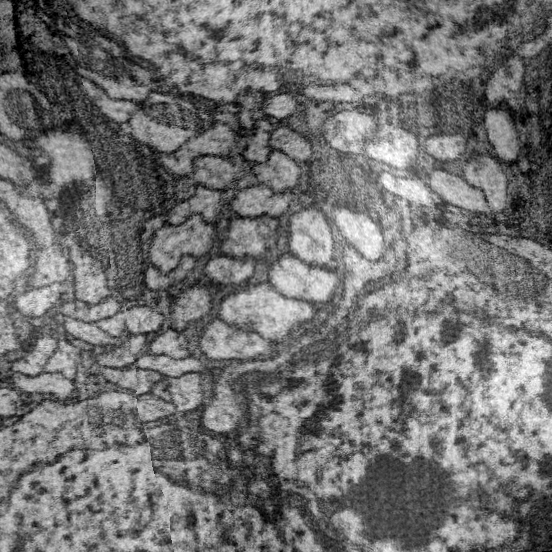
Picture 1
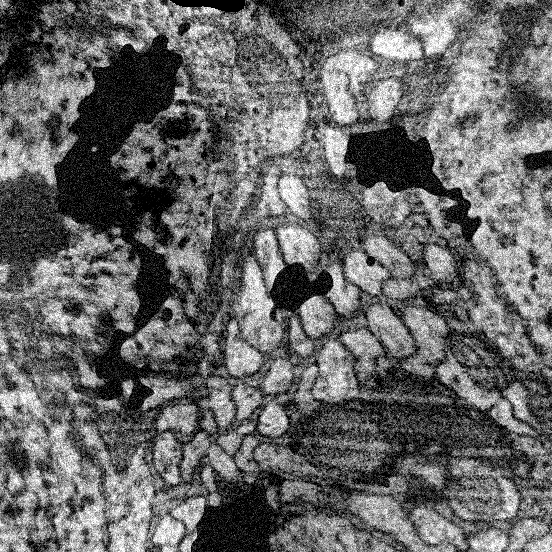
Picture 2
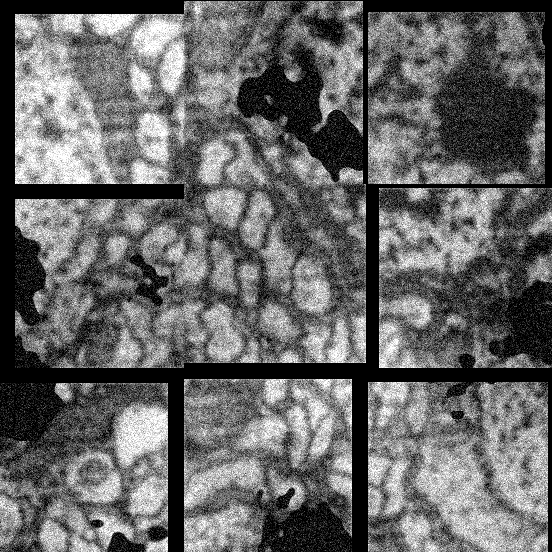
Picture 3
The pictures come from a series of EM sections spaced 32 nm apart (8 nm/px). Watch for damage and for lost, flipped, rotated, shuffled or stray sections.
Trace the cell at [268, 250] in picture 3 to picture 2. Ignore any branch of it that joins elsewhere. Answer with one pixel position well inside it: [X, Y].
[262, 322]

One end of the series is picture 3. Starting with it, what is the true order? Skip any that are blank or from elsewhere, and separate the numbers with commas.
3, 1, 2

